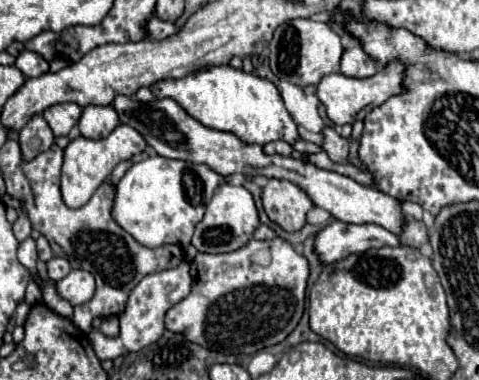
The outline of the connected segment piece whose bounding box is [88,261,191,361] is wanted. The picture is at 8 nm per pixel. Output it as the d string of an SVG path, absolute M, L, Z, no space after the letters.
M187 261L175 269L167 269L167 271L143 277L137 283L137 287L131 291L125 311L119 315L119 321L121 321L119 335L117 337L105 337L105 335L101 335L99 329L93 329L89 333L88 338L93 337L93 351L97 353L97 357L101 361L103 359L117 359L119 355L139 351L139 349L155 343L165 331L165 325L163 325L165 311L169 307L173 307L175 303L179 303L183 297L187 297L189 291L191 291L191 275L189 275L189 263Z

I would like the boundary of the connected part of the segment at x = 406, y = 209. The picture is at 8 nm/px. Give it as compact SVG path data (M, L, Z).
M401 201L401 211L407 219L421 219L421 215L423 215L423 209L411 201Z

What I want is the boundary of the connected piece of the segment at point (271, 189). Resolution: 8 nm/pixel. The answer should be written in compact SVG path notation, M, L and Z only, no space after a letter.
M271 179L265 187L263 187L263 207L267 217L277 223L281 229L285 231L299 231L305 223L307 223L307 213L315 207L311 203L311 199L307 199L305 191L299 191L299 187L295 187L295 183L287 183L281 179Z

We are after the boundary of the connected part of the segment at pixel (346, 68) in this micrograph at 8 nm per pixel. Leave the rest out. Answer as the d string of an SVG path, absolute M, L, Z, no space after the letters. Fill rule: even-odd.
M353 47L349 51L343 53L341 57L341 73L347 77L357 77L357 79L365 79L375 75L377 71L377 63L375 59L371 59L363 47Z

